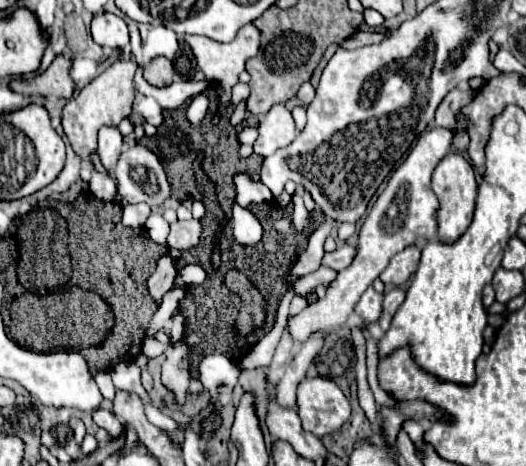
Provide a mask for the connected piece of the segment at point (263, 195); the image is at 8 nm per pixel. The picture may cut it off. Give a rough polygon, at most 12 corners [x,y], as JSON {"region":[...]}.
{"region":[[236,175],[236,203],[272,201],[268,187]]}

